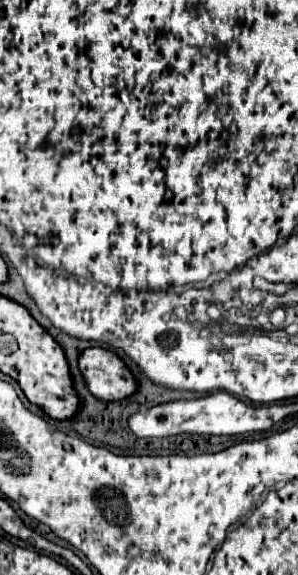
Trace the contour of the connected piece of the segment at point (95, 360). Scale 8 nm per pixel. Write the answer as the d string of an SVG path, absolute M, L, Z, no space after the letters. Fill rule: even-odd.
M90 347L78 359L88 389L102 401L118 401L134 395L138 383L124 361L110 349Z

